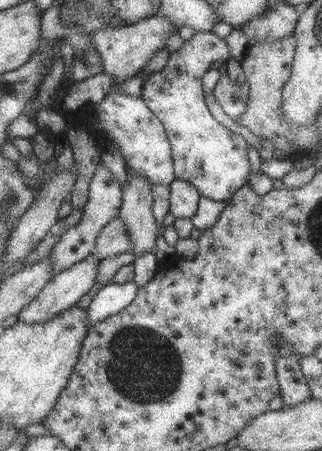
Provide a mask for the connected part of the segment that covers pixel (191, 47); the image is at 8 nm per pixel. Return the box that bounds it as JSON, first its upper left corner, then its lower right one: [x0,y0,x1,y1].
[141,31,252,202]

